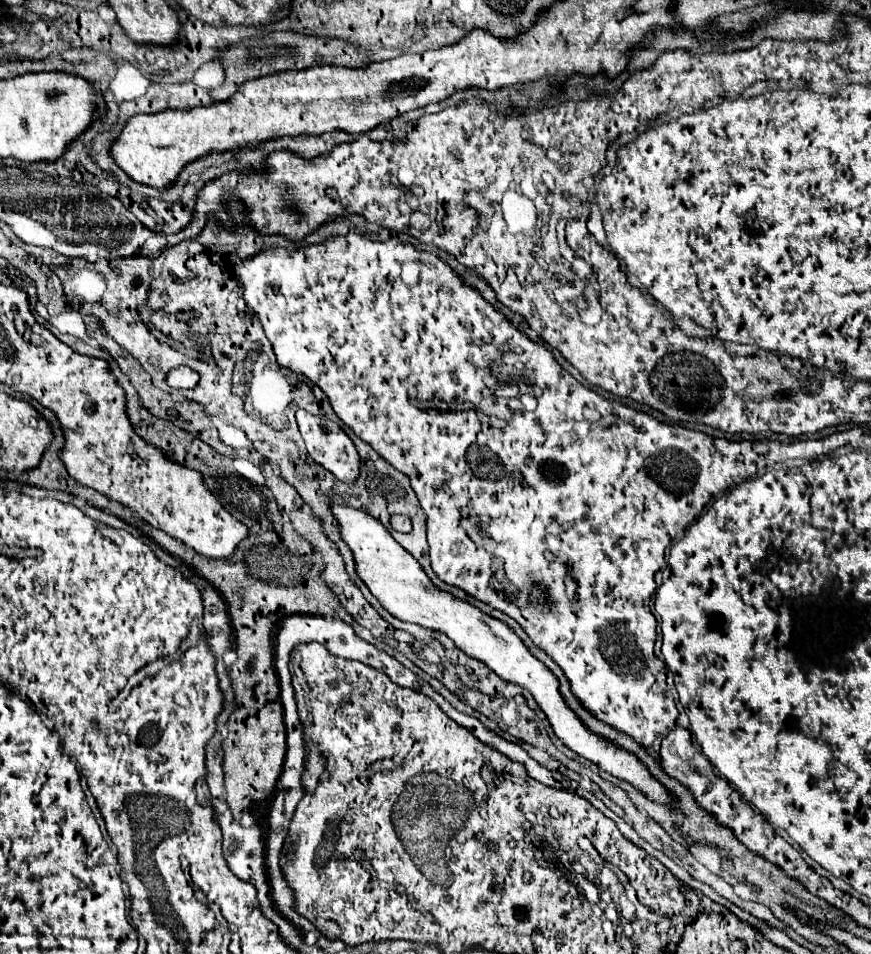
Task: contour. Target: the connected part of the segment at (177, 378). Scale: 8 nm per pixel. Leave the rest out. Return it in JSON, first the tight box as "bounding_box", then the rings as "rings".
{"bounding_box":[165,366,199,390],"rings":[[[177,366],[177,368],[173,368],[173,370],[167,372],[165,382],[167,382],[169,386],[189,390],[189,388],[195,388],[195,386],[197,386],[199,374],[197,374],[195,370],[191,370],[189,366]]]}

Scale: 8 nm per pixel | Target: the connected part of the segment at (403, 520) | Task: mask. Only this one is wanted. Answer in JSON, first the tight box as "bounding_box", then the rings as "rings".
{"bounding_box":[391,514,413,532],"rings":[[[397,514],[391,518],[391,526],[399,532],[409,532],[413,526],[411,526],[411,518],[405,516],[405,514]]]}

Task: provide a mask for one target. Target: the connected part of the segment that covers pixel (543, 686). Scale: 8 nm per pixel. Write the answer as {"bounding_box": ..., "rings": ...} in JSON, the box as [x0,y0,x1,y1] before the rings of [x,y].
{"bounding_box":[329,504,673,804],"rings":[[[331,504],[329,510],[339,524],[341,540],[353,552],[355,570],[357,570],[359,578],[367,584],[371,594],[381,602],[381,606],[389,614],[393,614],[399,620],[413,622],[413,624],[419,624],[419,626],[429,628],[429,630],[445,632],[467,656],[471,656],[475,660],[481,660],[495,674],[499,674],[503,680],[513,682],[513,684],[529,690],[531,696],[535,698],[535,702],[539,704],[539,708],[545,712],[555,736],[567,748],[571,748],[575,754],[595,762],[605,772],[609,772],[609,774],[613,774],[621,780],[631,782],[633,786],[643,790],[655,802],[663,804],[663,802],[673,800],[667,794],[667,790],[647,772],[647,768],[633,754],[609,744],[605,738],[589,732],[583,726],[583,722],[569,710],[569,706],[561,698],[557,678],[549,672],[549,668],[545,664],[541,664],[527,650],[527,646],[521,642],[521,638],[517,634],[513,634],[507,624],[483,614],[473,604],[469,604],[465,600],[459,600],[459,598],[451,596],[449,592],[443,592],[443,590],[435,588],[431,584],[431,580],[427,578],[427,574],[423,572],[423,568],[419,566],[419,562],[407,550],[403,550],[403,546],[399,546],[391,538],[389,530],[381,522],[377,522],[373,516],[365,514],[363,510],[349,508],[349,506],[339,506],[339,504]]]}

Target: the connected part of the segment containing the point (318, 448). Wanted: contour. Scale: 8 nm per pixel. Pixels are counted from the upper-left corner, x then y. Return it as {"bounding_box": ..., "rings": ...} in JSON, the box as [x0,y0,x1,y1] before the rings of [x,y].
{"bounding_box":[297,410,359,482],"rings":[[[299,410],[297,412],[297,422],[299,422],[299,430],[301,430],[301,436],[307,444],[307,452],[309,456],[325,466],[331,474],[335,474],[339,480],[343,482],[355,482],[357,476],[359,476],[359,454],[355,450],[355,444],[351,442],[351,438],[343,432],[343,428],[327,418],[321,418],[321,416],[313,416],[305,410]]]}

